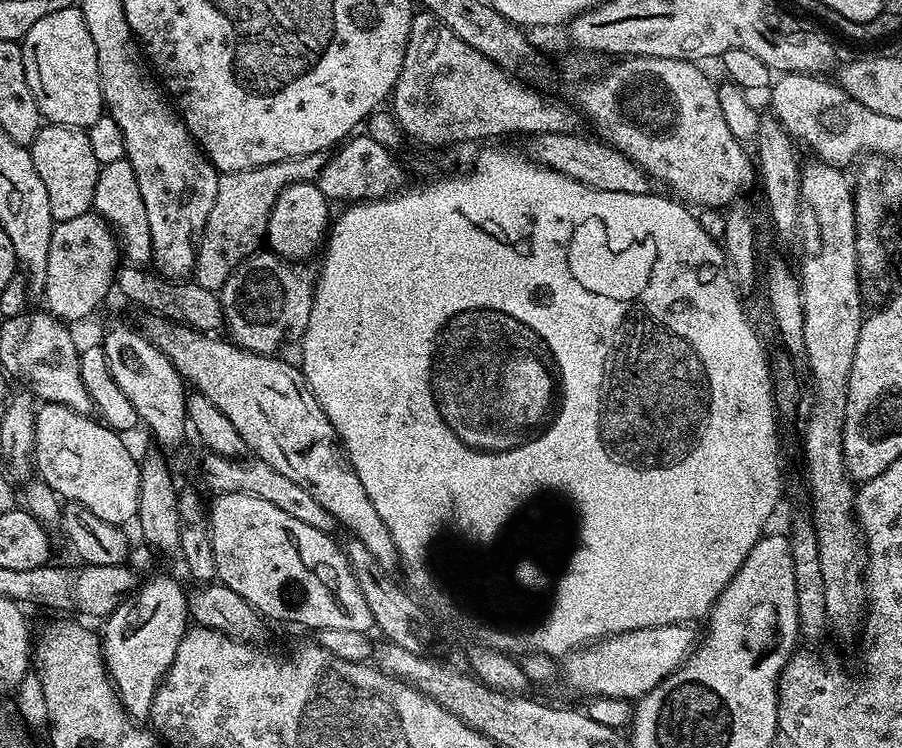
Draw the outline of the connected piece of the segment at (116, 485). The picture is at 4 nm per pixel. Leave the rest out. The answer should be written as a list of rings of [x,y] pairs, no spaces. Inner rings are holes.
[[[41,403],[35,409],[34,468],[39,479],[56,492],[61,501],[80,503],[106,523],[128,526],[139,510],[140,465],[124,445],[125,437],[91,415],[76,413],[62,404]]]

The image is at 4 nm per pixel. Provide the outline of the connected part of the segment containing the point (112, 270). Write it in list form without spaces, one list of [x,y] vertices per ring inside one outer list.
[[[95,211],[82,214],[78,218],[59,221],[50,234],[50,254],[46,266],[46,286],[42,297],[47,311],[63,322],[84,320],[103,300],[108,291],[113,291],[116,271],[122,260],[122,248],[117,233],[108,221],[96,215]]]

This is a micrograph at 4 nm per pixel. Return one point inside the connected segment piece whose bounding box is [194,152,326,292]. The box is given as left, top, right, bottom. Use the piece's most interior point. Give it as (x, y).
(237, 226)

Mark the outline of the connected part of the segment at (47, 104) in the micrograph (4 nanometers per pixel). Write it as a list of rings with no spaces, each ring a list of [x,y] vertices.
[[[79,7],[57,10],[34,22],[20,44],[26,82],[47,123],[85,130],[105,115],[102,86],[99,85],[98,59],[94,39],[86,28]]]

